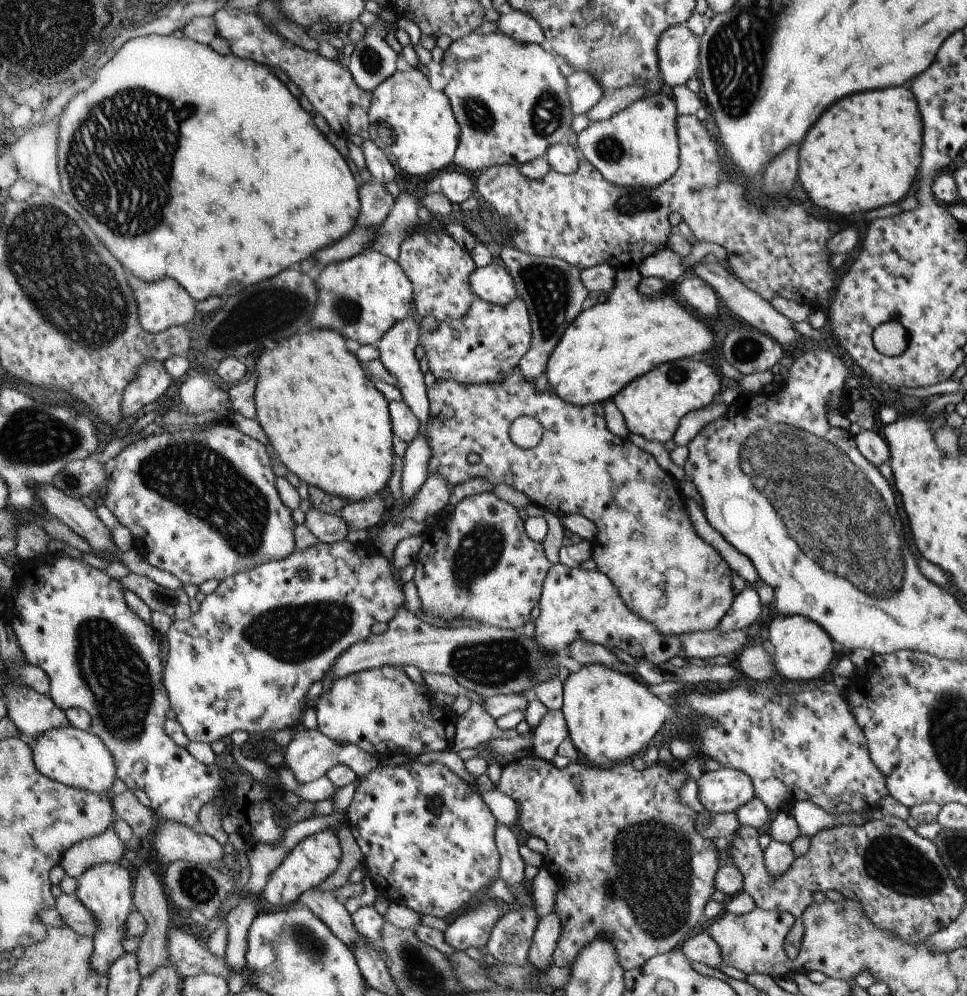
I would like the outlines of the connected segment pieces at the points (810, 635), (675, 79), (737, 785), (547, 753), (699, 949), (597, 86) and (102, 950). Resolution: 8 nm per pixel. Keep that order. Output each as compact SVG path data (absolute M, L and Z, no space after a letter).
M777 615L770 625L769 638L776 670L788 680L808 680L812 683L820 679L834 658L834 642L831 635L819 623L804 615Z
M686 23L667 29L658 42L659 70L666 89L685 85L698 70L699 38Z
M722 767L702 772L697 782L700 802L717 813L731 813L755 797L755 785L744 771Z
M549 710L531 732L532 753L547 761L555 757L560 742L570 735L562 710Z
M705 928L697 929L689 935L683 943L680 950L684 956L691 962L702 962L706 966L718 968L723 964L720 954L720 947L715 943L715 940L708 934Z
M575 70L567 77L568 94L573 114L586 113L608 92L605 92L599 80L589 72Z
M100 863L84 871L77 882L76 896L80 902L90 909L97 918L98 930L93 936L93 950L90 955L90 970L103 975L122 957L126 951L122 947L122 940L126 939L122 928L126 917L134 910L132 902L132 880L128 870L120 863Z

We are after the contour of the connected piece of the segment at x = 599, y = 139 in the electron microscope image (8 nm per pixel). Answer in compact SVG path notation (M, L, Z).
M664 89L634 101L610 118L591 122L573 142L580 156L588 159L608 182L621 187L654 188L679 169L678 116L675 100Z

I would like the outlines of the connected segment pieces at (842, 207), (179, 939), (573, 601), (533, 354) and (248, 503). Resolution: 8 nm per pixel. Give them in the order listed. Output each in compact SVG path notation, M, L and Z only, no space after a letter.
M900 86L854 94L836 102L836 106L832 106L832 110L828 110L828 114L824 114L801 140L797 178L812 202L820 208L840 216L860 211L865 214L881 206L899 204L910 192L910 184L914 184L919 174L922 145L923 120L910 88Z
M169 922L165 947L169 954L168 964L174 966L181 979L212 973L227 980L231 975L227 960L212 956L206 944L202 946L187 927L178 928L173 922Z
M562 563L551 566L544 581L544 592L540 601L540 615L533 621L535 633L532 637L545 649L547 655L565 653L576 639L595 642L609 650L618 648L634 658L648 660L660 666L674 658L733 657L746 642L744 632L720 632L718 627L709 631L696 631L681 635L662 634L659 628L635 613L624 601L615 583L598 569L567 567Z
M512 244L502 246L499 257L514 279L518 296L527 303L527 309L530 311L534 337L531 349L519 362L519 369L526 380L535 381L547 369L547 362L568 326L583 312L582 302L590 297L590 291L583 282L584 269L564 259L526 254Z
M218 421L195 431L167 433L158 430L154 435L127 445L112 460L114 471L104 486L100 502L134 538L142 538L140 544L152 566L197 586L211 578L223 581L258 565L282 560L294 552L297 524L274 486L274 472L266 456L271 450L266 450L264 445L260 446L260 441Z

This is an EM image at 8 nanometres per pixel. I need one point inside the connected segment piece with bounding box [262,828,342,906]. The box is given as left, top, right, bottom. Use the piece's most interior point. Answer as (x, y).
(312, 860)

